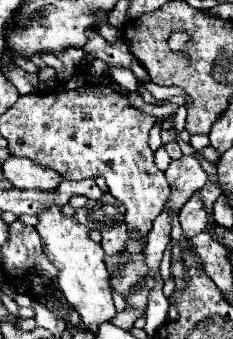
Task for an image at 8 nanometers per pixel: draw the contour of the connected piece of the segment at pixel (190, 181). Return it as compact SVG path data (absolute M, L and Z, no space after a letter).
M182 156L182 158L170 162L170 166L166 170L166 178L170 180L170 188L172 188L170 200L166 202L166 206L170 208L170 216L172 216L172 240L186 248L186 244L184 244L186 236L180 228L176 214L182 208L182 204L186 204L186 200L196 190L204 188L204 184L208 182L208 176L194 156Z

